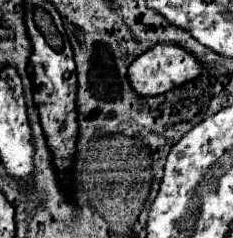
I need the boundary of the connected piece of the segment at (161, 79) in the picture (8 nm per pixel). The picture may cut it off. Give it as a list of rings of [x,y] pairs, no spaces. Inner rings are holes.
[[[155,44],[151,50],[143,52],[139,58],[133,60],[133,64],[129,66],[129,78],[133,80],[133,88],[137,88],[137,92],[141,92],[141,96],[153,96],[157,92],[167,92],[171,88],[183,86],[191,80],[195,80],[197,76],[201,76],[203,68],[201,68],[201,60],[197,60],[189,50],[181,48],[179,44]]]

